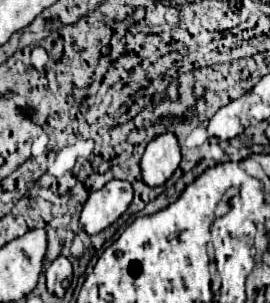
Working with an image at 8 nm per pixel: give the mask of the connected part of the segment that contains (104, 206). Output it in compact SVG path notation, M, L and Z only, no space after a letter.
M110 180L100 190L92 192L82 208L82 228L88 234L98 234L114 224L132 202L132 186L126 180Z

